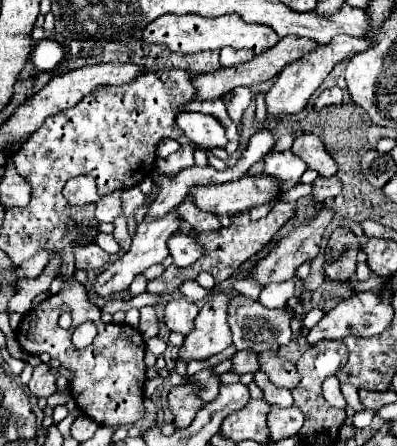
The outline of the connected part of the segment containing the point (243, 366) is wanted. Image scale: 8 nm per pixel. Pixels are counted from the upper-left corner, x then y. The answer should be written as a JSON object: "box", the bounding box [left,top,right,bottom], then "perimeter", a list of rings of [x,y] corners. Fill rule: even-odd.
{"box":[233,349,261,375],"perimeter":[[[243,349],[243,351],[237,351],[233,355],[233,361],[235,361],[235,367],[233,371],[243,375],[243,373],[257,373],[261,369],[261,363],[259,363],[259,355],[253,353],[251,349]]]}

